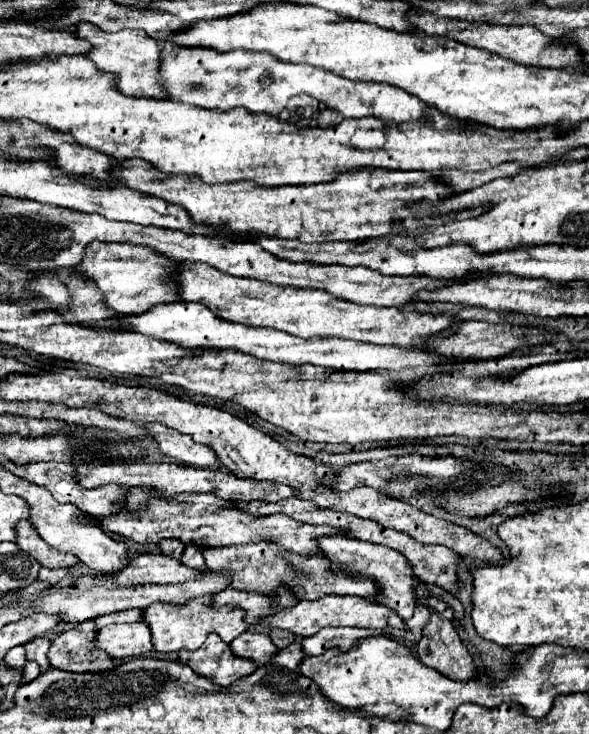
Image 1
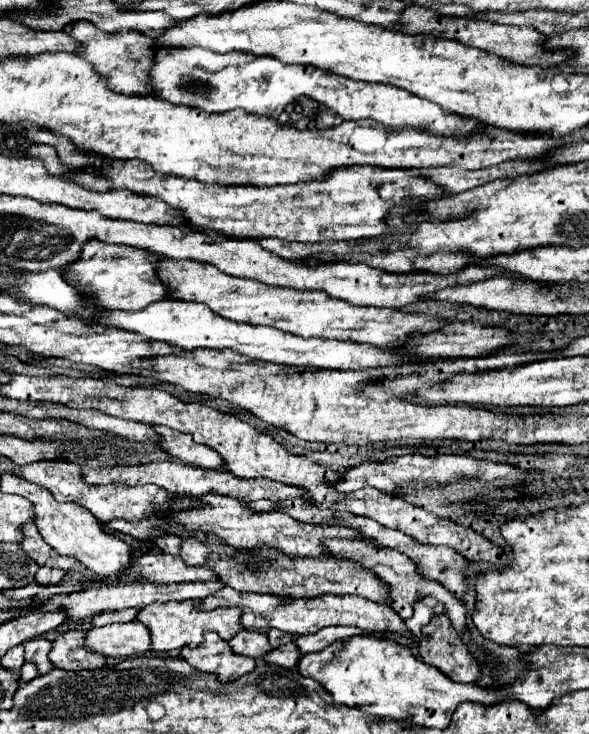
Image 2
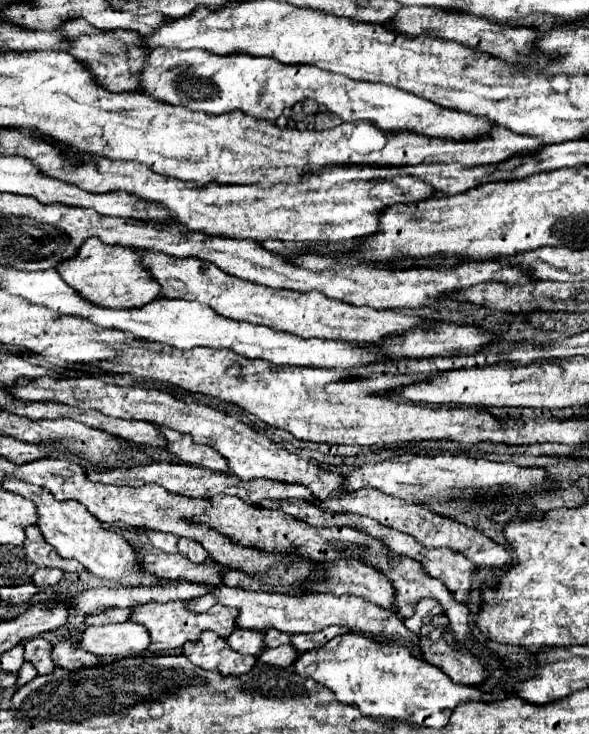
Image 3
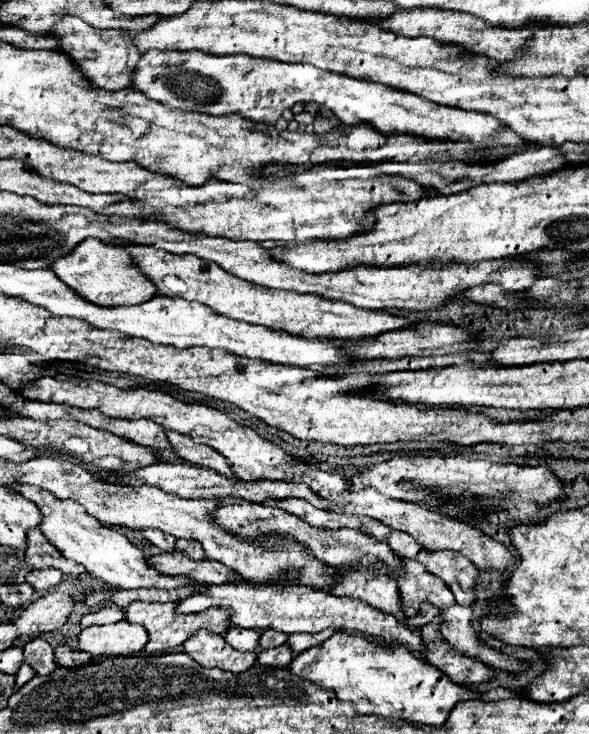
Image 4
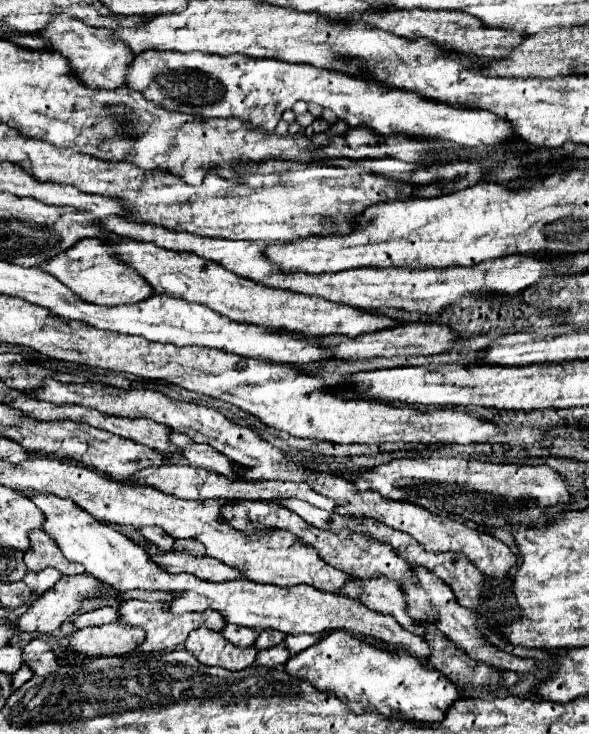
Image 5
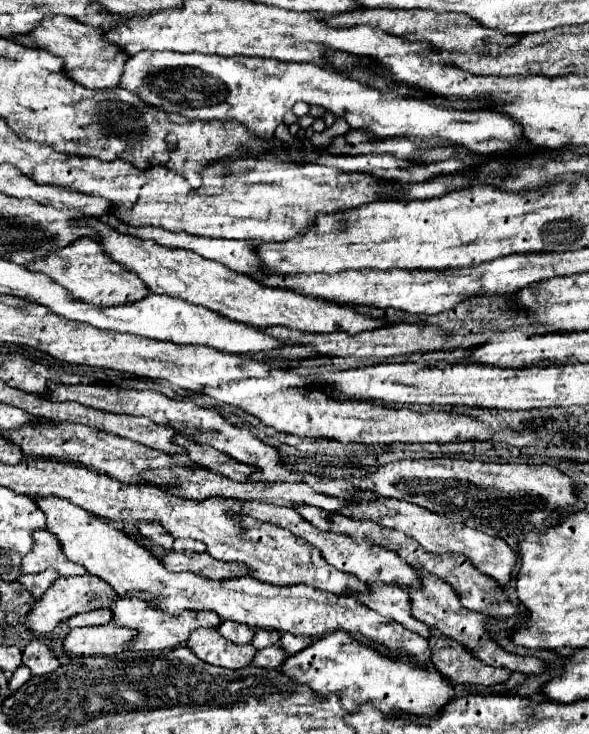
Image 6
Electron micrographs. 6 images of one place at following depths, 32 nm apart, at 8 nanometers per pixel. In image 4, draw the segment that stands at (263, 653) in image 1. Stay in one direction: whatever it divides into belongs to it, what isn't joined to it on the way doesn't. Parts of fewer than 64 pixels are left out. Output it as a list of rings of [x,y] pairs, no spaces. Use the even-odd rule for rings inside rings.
[[[230,626],[228,632],[224,634],[226,642],[232,644],[236,650],[242,652],[252,652],[258,646],[258,638],[260,638],[260,630],[246,630],[246,628],[234,628]]]

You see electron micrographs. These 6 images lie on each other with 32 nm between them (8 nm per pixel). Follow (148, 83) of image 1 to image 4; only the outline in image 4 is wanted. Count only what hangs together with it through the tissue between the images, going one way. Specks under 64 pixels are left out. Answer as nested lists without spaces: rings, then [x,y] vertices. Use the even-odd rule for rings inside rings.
[[[62,16],[62,20],[56,20],[50,32],[56,32],[56,36],[60,36],[58,50],[70,56],[76,68],[84,72],[86,80],[92,82],[92,86],[104,88],[104,90],[130,88],[130,74],[140,58],[140,52],[132,46],[132,42],[120,30],[98,30],[80,18]]]

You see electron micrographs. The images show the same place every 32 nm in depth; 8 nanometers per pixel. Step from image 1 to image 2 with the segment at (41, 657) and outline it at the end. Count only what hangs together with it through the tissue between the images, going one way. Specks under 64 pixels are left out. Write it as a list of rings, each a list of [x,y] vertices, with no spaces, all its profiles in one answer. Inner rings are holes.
[[[28,640],[24,642],[24,648],[26,648],[26,654],[24,654],[26,662],[34,662],[40,674],[46,674],[54,668],[52,662],[48,660],[48,652],[52,648],[48,640]]]

